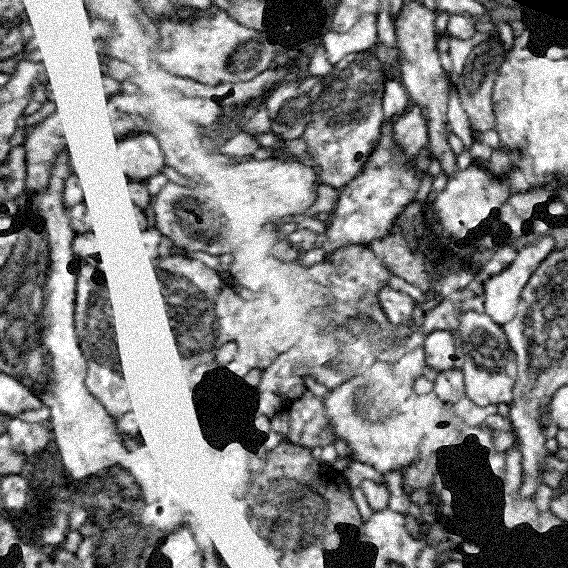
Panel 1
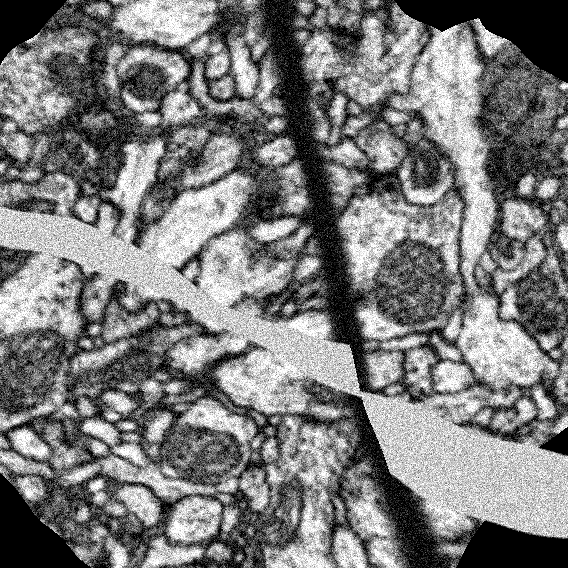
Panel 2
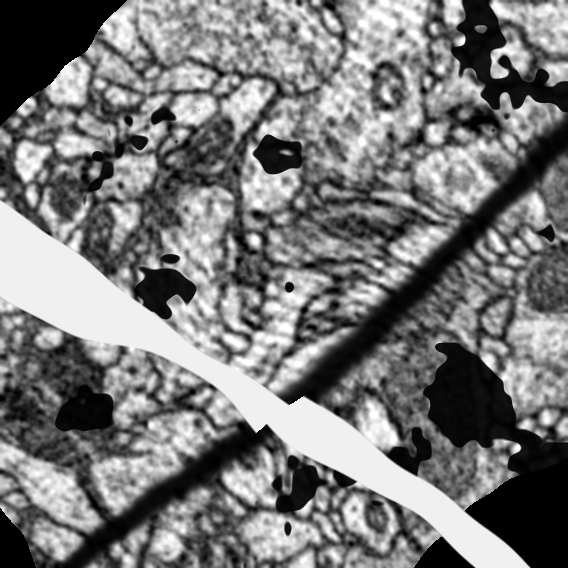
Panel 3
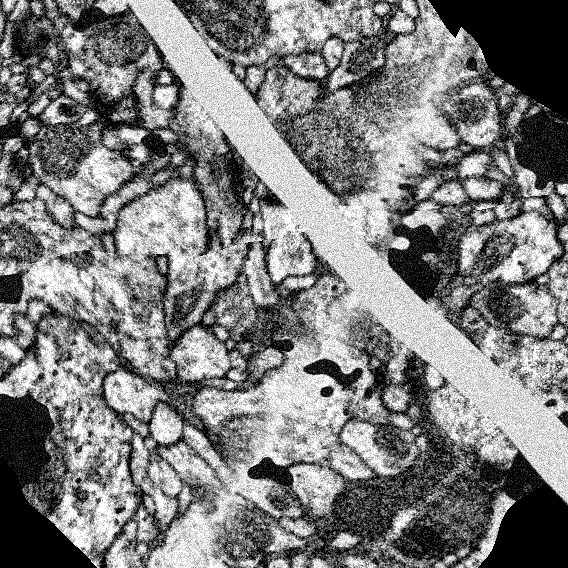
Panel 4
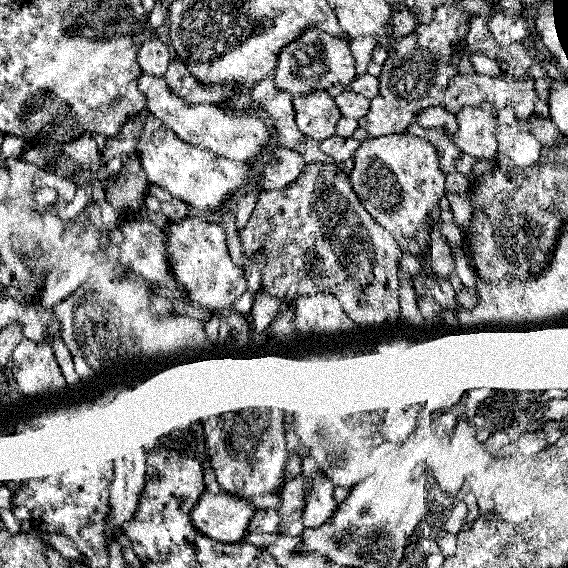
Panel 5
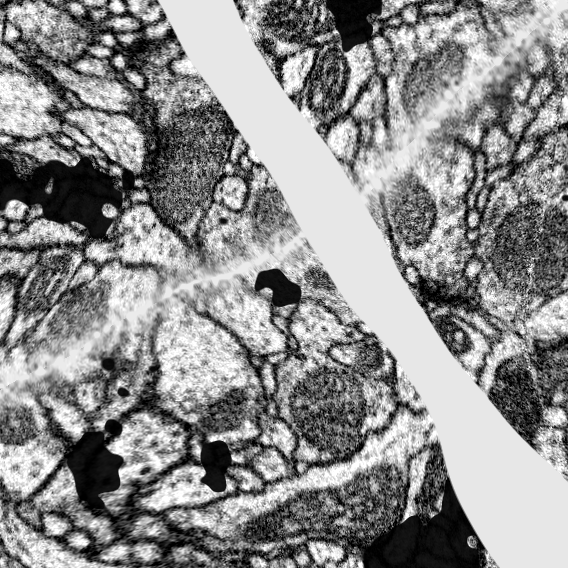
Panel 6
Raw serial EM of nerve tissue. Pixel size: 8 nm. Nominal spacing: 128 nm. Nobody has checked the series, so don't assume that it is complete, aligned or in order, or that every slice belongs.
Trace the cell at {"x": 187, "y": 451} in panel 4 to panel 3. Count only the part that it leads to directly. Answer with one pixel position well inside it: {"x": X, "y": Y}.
{"x": 125, "y": 175}

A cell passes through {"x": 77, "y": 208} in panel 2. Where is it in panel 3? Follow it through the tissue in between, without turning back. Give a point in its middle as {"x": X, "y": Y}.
{"x": 499, "y": 347}

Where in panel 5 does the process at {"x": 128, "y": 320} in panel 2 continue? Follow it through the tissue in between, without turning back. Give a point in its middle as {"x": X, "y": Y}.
{"x": 127, "y": 192}

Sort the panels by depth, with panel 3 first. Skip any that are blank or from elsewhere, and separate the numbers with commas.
3, 4, 2, 5, 1, 6

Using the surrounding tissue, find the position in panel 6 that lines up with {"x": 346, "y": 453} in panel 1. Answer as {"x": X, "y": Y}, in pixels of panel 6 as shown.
{"x": 467, "y": 211}

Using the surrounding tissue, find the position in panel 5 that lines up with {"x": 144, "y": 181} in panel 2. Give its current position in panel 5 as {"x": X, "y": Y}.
{"x": 212, "y": 97}

